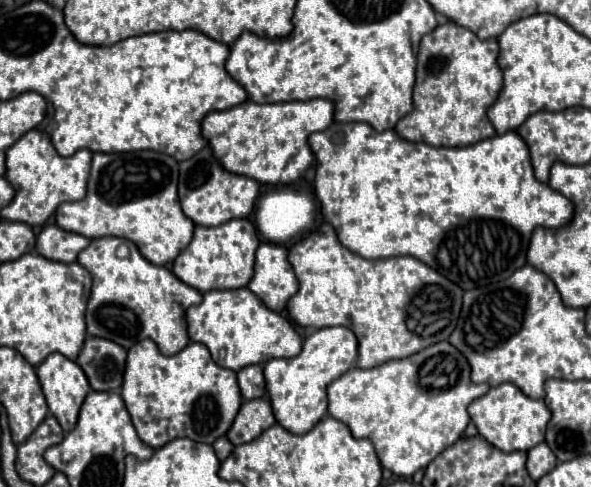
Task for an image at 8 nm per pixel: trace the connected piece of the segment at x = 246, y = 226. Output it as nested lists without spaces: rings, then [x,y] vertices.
[[[229,220],[217,228],[195,226],[193,240],[173,262],[173,274],[201,294],[209,290],[241,288],[247,286],[253,276],[257,246],[259,238],[255,236],[255,228],[249,220]]]

